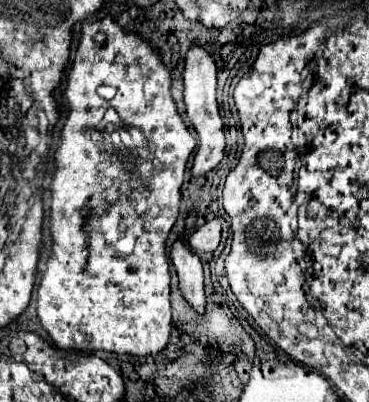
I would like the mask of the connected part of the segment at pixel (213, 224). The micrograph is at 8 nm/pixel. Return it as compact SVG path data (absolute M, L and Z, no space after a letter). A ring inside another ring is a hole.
M219 219L207 221L199 229L195 229L187 239L189 247L197 253L199 251L215 251L219 247L219 241L221 241L221 223L219 223Z

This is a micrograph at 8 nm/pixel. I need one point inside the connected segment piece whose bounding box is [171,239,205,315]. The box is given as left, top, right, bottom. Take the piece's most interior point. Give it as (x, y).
(188, 266)

